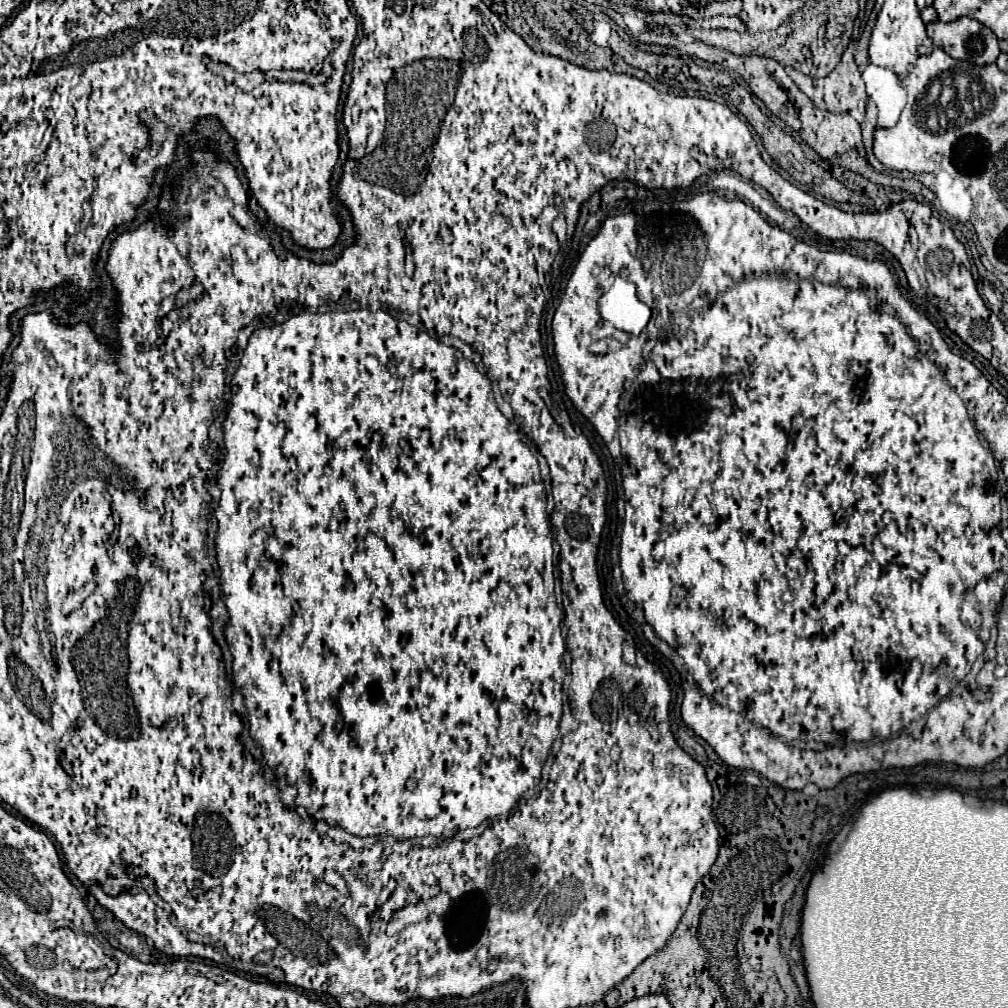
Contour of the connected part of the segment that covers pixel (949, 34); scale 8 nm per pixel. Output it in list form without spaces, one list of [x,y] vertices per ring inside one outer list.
[[[962,16],[954,22],[930,22],[926,24],[930,40],[944,48],[944,52],[956,60],[968,60],[976,66],[986,66],[996,62],[1000,48],[996,34],[976,22],[974,18]]]

